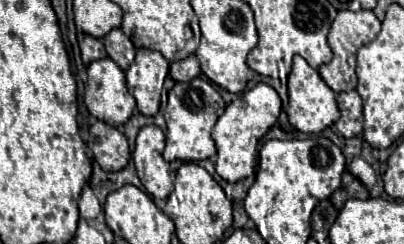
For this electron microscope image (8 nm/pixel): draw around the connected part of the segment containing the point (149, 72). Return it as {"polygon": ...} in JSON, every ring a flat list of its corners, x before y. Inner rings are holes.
{"polygon":[[138,49,134,63,126,71,128,91,136,99,142,115,156,115,160,109,160,91,170,63,152,49]]}

